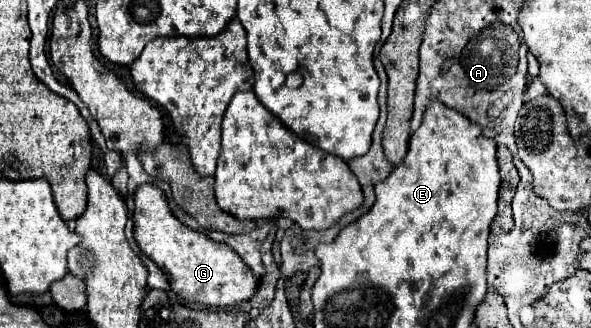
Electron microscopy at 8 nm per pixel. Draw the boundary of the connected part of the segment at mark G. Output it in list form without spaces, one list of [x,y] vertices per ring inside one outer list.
[[[143,184],[135,192],[135,240],[141,252],[151,258],[167,276],[171,290],[187,302],[225,308],[247,302],[257,288],[253,272],[229,250],[227,244],[215,242],[209,236],[181,224],[169,210],[165,194],[155,184]]]

